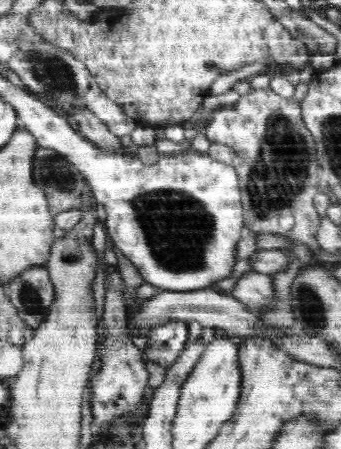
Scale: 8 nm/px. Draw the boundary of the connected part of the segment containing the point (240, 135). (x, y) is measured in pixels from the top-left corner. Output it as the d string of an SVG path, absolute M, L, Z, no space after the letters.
M270 87L252 89L236 103L221 107L212 115L211 121L203 129L207 139L230 147L242 157L236 174L240 181L245 231L275 234L294 243L295 247L287 248L287 252L293 254L291 267L270 274L275 290L274 302L266 312L257 314L269 328L275 328L288 336L296 321L291 285L303 267L318 263L315 255L320 249L317 243L320 217L314 206L315 196L320 191L315 140L303 121L300 102L294 97L281 97Z

